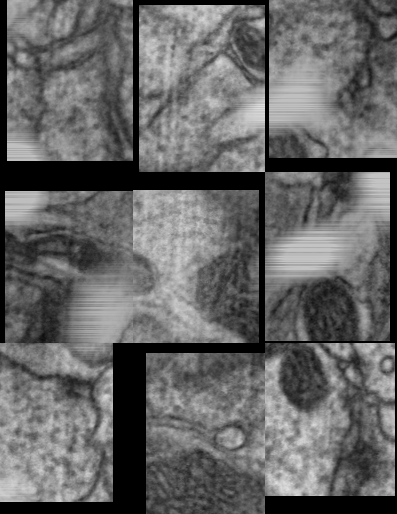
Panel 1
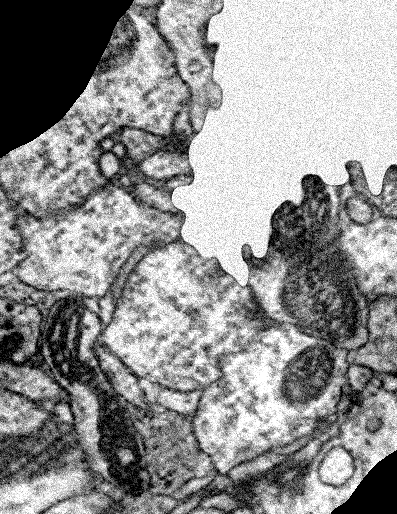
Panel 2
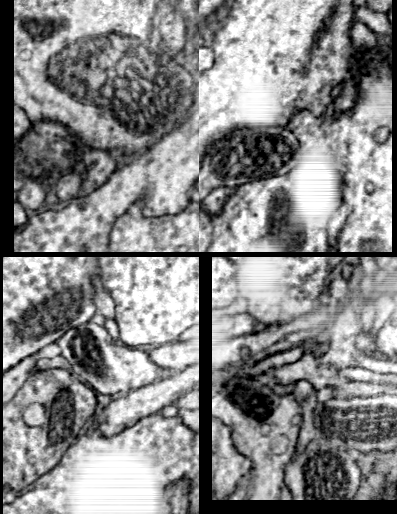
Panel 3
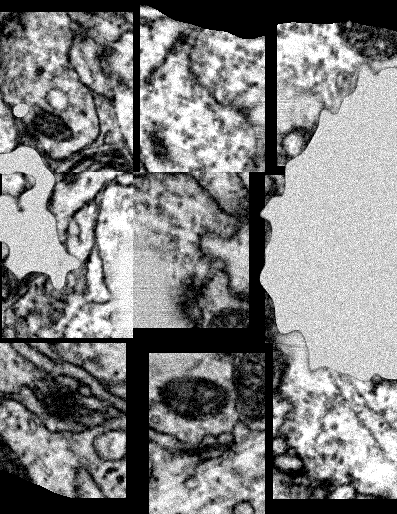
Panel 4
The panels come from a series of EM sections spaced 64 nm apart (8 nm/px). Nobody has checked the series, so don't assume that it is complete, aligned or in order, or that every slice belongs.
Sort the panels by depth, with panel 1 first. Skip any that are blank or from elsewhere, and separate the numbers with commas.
1, 2, 4, 3

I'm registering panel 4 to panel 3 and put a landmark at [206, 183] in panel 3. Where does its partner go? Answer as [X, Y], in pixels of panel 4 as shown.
[211, 307]

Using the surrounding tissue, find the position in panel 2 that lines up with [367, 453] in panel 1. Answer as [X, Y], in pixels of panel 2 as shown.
[294, 466]

